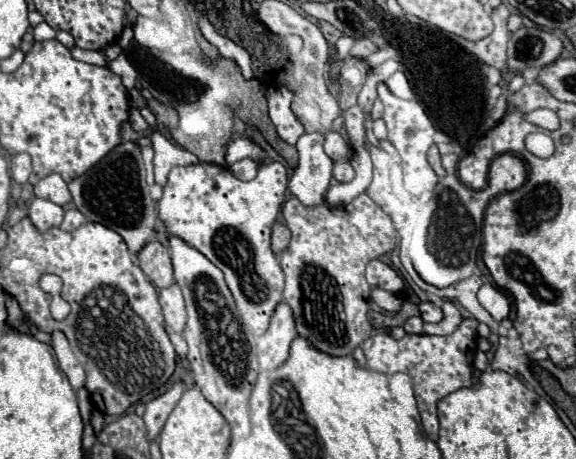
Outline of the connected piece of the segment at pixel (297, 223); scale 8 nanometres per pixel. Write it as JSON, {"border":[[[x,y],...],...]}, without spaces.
{"border":[[[366,193],[344,207],[306,207],[292,197],[284,203],[282,215],[292,231],[292,241],[280,255],[286,275],[284,301],[292,307],[296,331],[322,353],[332,357],[352,355],[372,331],[366,317],[370,285],[364,269],[372,259],[396,247],[392,219]]]}

